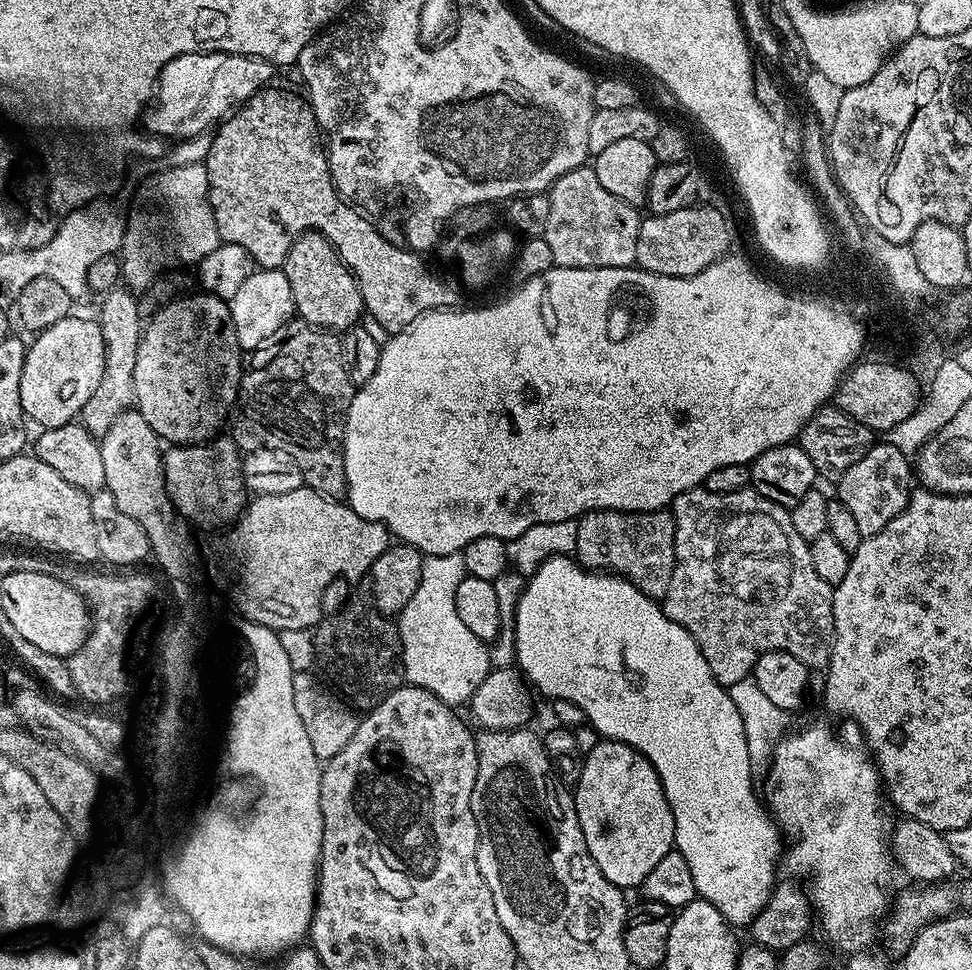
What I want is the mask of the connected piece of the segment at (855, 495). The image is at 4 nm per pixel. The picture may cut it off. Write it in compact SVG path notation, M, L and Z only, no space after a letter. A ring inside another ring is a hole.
M883 442L873 443L866 454L862 454L862 458L858 458L858 462L854 462L854 466L850 466L850 470L840 476L838 498L844 503L846 510L850 510L861 538L878 534L882 526L894 522L894 518L902 514L913 487L912 480L914 484L914 468L909 457L904 456L898 446Z

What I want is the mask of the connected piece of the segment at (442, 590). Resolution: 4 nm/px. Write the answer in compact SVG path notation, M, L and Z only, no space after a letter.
M460 554L445 556L425 556L422 582L418 586L414 598L410 598L398 617L400 641L404 644L404 679L413 688L430 690L442 702L453 706L467 705L472 699L474 690L482 686L490 671L488 664L489 645L480 640L462 622L456 613L456 591L465 578L464 557Z

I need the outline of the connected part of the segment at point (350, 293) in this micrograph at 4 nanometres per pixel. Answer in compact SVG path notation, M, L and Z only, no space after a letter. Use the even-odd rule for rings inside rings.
M302 233L294 242L288 257L284 259L282 270L290 278L290 284L294 286L299 319L325 330L341 330L340 328L351 330L361 323L360 315L363 317L366 312L362 290L358 286L354 273L344 264L344 259L336 252L336 247L324 237L323 233Z

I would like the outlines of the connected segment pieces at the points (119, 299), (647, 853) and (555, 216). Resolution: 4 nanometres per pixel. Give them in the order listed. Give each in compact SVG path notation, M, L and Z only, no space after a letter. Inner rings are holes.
M117 286L103 297L104 305L100 308L98 319L102 338L106 342L106 366L98 390L90 394L86 406L82 406L78 420L91 436L104 436L114 420L135 405L134 361L138 358L138 342L142 331L142 317L137 297L127 287Z
M601 739L594 750L587 752L582 766L582 774L574 785L574 799L578 822L582 826L582 834L586 838L586 846L590 850L590 858L598 862L598 870L611 884L621 890L629 890L643 885L646 874L654 870L654 865L666 854L673 851L676 843L676 823L670 810L670 802L666 802L666 794L662 790L662 782L654 770L654 766L636 748L617 740Z
M581 166L562 174L547 193L550 202L550 219L542 239L550 246L552 263L558 268L631 268L636 264L638 250L638 230L642 219L641 213L633 205L614 198L602 182L598 182L595 167Z

